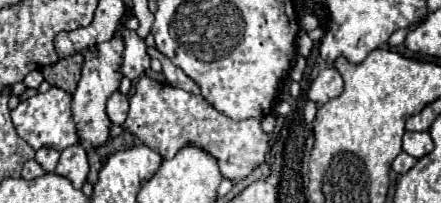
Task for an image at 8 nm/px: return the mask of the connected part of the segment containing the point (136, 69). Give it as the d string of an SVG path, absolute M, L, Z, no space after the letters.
M124 30L124 42L126 42L126 50L120 71L124 77L135 80L150 68L151 58L146 54L144 40L136 32Z

